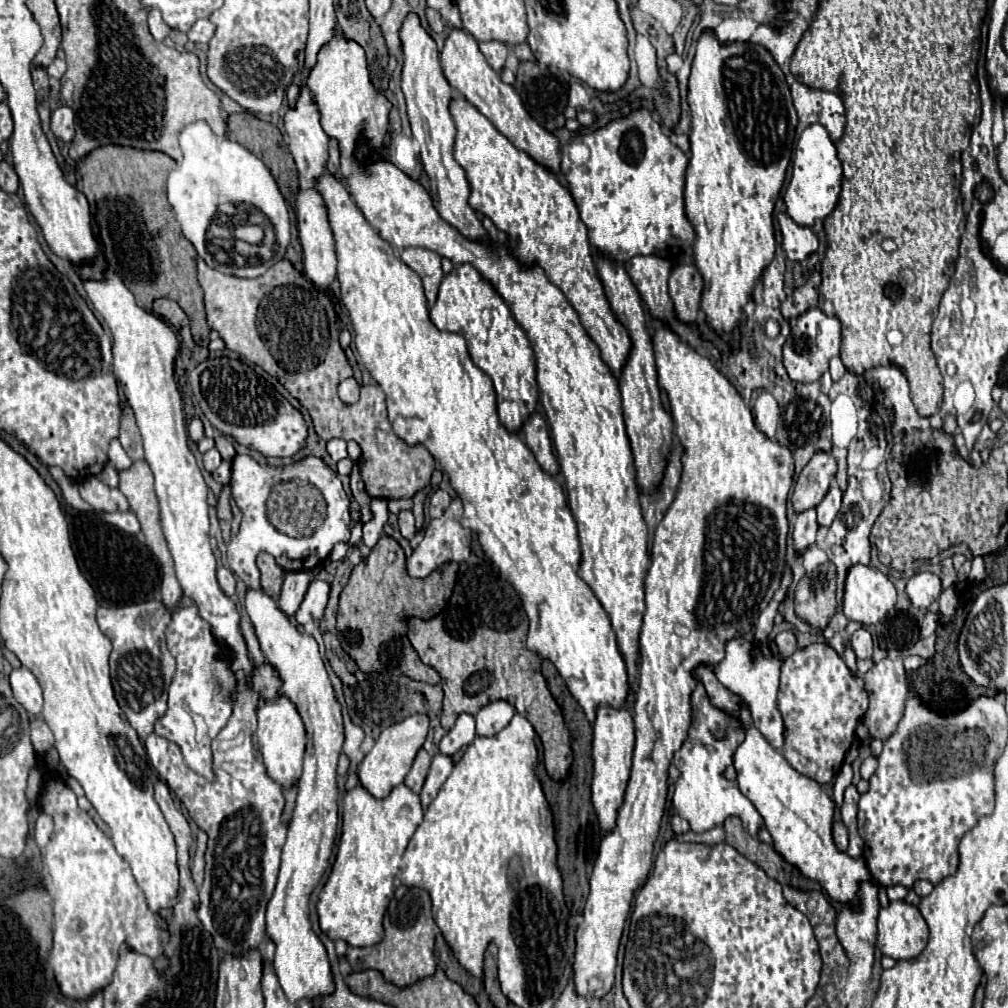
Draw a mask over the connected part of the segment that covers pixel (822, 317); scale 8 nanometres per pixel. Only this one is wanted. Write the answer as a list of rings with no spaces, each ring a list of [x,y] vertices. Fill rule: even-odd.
[[[819,307],[807,309],[797,317],[787,343],[783,345],[783,365],[791,381],[813,383],[829,369],[829,359],[839,353],[841,345],[841,321],[837,317],[827,317]]]

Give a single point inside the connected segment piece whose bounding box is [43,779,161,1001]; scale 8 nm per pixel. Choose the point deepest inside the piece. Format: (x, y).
(97, 904)

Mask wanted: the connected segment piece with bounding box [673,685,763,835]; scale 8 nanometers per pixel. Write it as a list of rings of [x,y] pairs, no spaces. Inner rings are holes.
[[[697,685],[691,695],[691,707],[693,707],[693,721],[689,727],[689,737],[679,749],[679,755],[675,755],[673,763],[681,771],[681,777],[675,785],[673,805],[677,813],[689,821],[691,831],[703,833],[715,825],[721,825],[727,817],[739,817],[743,821],[743,827],[757,835],[759,825],[763,823],[761,815],[753,807],[753,803],[739,791],[735,781],[723,779],[723,771],[727,765],[731,765],[731,755],[735,747],[743,741],[743,729],[741,725],[713,707],[705,695],[703,685]]]

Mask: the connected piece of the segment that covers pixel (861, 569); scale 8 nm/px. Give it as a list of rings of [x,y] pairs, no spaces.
[[[853,565],[849,569],[843,597],[847,619],[875,625],[895,607],[895,601],[895,587],[879,569],[869,565]]]

